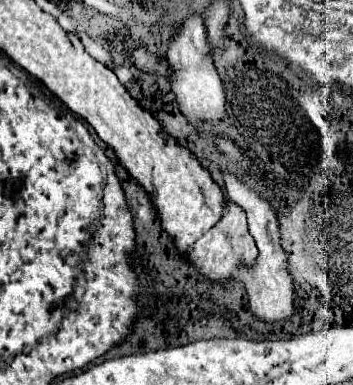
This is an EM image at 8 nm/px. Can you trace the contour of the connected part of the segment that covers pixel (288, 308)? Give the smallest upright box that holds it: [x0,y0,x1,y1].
[224,172,294,320]

